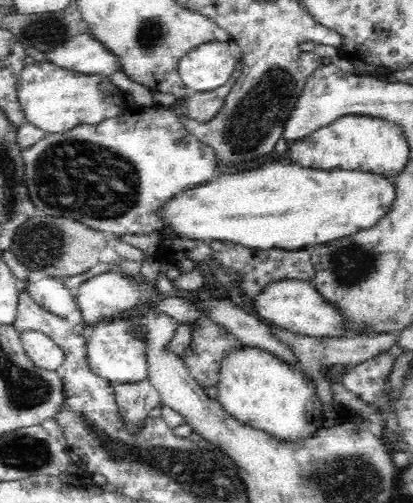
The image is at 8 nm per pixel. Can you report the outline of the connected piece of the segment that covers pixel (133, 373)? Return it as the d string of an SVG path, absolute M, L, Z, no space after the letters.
M124 320L100 321L89 329L86 341L86 361L94 376L116 385L134 385L146 381L147 363L144 355L144 344L128 332Z

